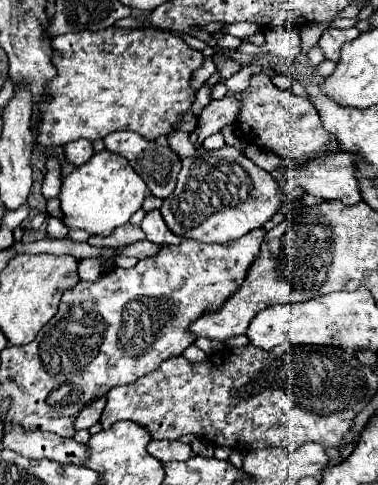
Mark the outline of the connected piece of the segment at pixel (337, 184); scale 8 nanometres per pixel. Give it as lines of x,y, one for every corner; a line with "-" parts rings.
327,153
323,157
313,159
303,169
285,169
285,177
289,187
303,187
307,193
323,197
323,199
339,199
345,205
355,205
361,201
361,189
355,173
355,155
353,153

